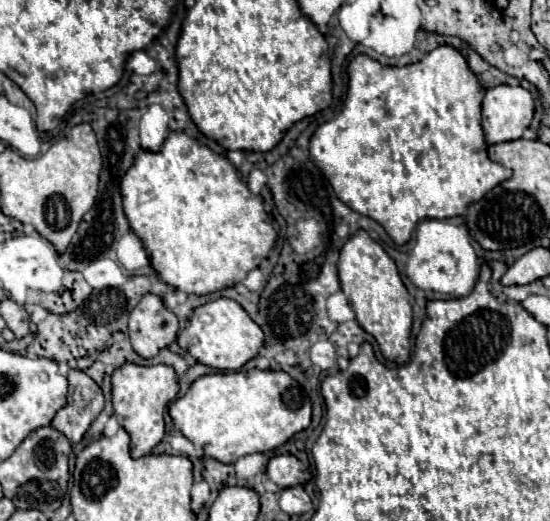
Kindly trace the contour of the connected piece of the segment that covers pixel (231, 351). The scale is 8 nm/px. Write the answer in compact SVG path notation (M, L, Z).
M217 298L195 308L187 328L183 330L183 338L187 342L187 352L197 362L215 370L239 370L257 356L263 346L263 330L235 300L229 298Z

